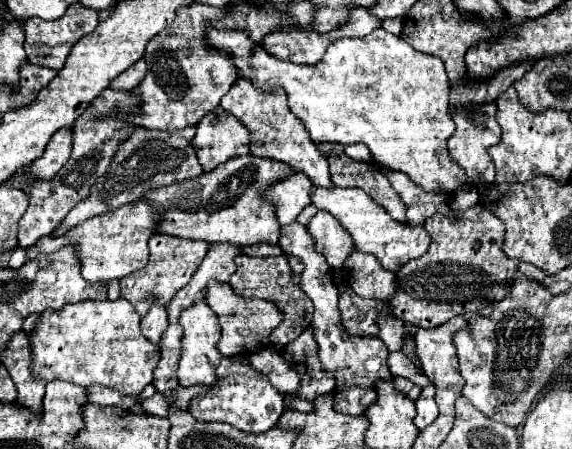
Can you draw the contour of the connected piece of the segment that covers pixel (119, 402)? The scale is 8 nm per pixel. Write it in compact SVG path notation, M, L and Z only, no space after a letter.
M90 386L88 388L88 398L94 404L100 406L120 406L124 410L132 410L134 414L144 414L144 410L140 410L140 402L136 398L128 398L124 394L120 394L118 390L106 388L106 386Z

